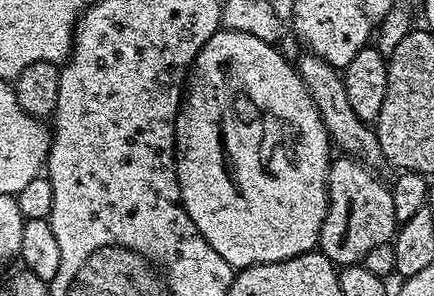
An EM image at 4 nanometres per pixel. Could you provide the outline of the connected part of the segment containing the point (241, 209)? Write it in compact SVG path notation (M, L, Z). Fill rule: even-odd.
M223 27L196 54L194 65L190 67L186 78L186 86L182 98L182 107L178 110L178 121L174 127L174 150L176 153L176 171L178 185L182 195L184 210L188 210L188 218L204 234L208 246L224 258L235 270L250 268L254 264L268 262L284 262L288 258L296 258L305 252L313 252L318 248L318 235L324 226L324 218L328 210L328 186L326 179L332 159L330 135L326 132L324 122L316 110L316 102L308 94L305 82L300 78L297 67L290 64L278 53L273 44L261 41L253 34L238 33L236 30Z

